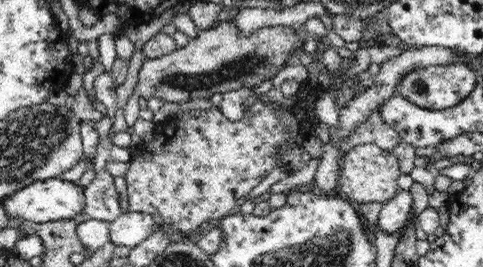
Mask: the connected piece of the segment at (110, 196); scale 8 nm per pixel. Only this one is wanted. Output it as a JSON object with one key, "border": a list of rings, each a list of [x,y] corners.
{"border":[[[106,170],[85,187],[84,213],[92,219],[113,222],[121,213],[113,176]]]}

